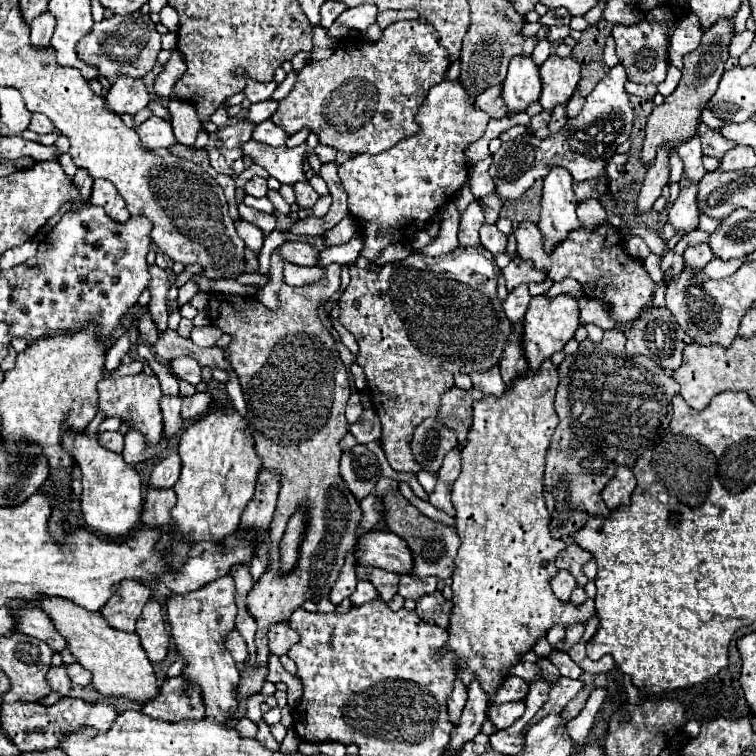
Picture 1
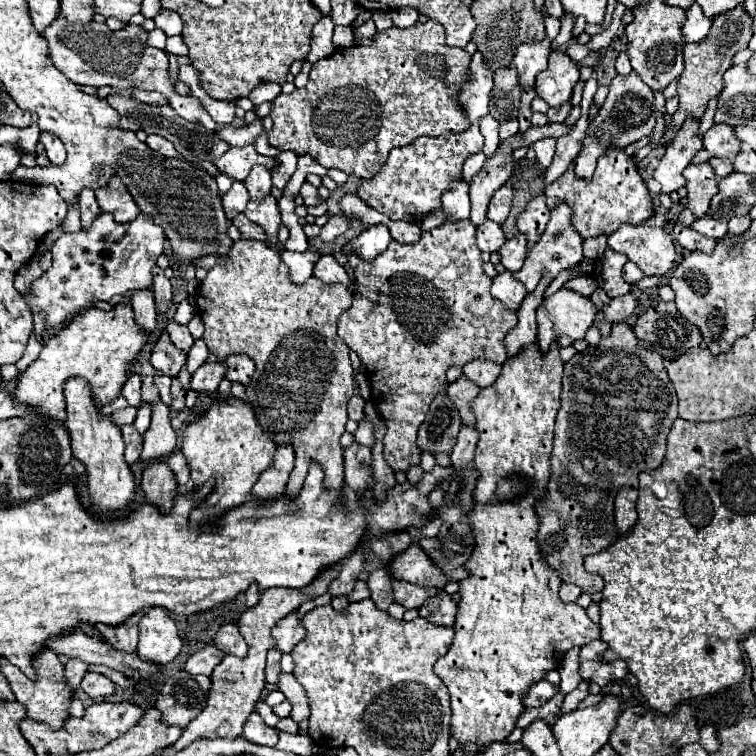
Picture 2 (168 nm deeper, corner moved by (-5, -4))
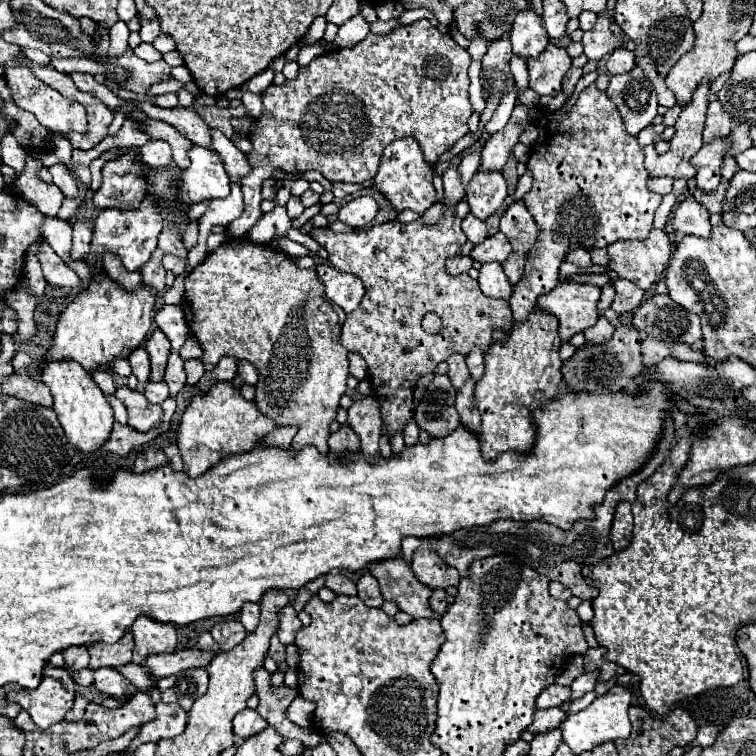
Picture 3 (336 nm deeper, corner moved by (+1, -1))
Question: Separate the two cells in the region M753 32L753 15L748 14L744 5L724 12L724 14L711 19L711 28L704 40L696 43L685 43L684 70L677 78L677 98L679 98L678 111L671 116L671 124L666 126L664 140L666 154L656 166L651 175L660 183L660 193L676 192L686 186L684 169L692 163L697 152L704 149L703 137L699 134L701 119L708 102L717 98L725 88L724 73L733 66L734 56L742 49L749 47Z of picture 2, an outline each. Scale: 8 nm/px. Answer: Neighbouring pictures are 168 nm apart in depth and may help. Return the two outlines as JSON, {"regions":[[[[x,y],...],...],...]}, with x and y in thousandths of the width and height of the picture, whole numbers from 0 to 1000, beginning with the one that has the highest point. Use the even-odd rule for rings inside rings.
{"regions":[[[[984,7],[958,16],[940,25],[940,37],[931,53],[921,57],[906,57],[905,93],[896,103],[897,147],[888,153],[888,164],[881,167],[878,185],[888,189],[897,171],[910,155],[930,153],[942,130],[948,130],[959,116],[958,97],[970,87],[971,74],[981,65],[991,62],[996,42],[996,20],[989,19]]],[[[907,156],[888,189],[881,190],[881,204],[865,217],[864,222],[868,220],[868,225],[861,225],[861,231],[876,246],[873,255],[886,258],[907,246],[905,224],[915,216],[921,202],[931,197],[930,181],[925,177],[926,161],[926,156]]]]}

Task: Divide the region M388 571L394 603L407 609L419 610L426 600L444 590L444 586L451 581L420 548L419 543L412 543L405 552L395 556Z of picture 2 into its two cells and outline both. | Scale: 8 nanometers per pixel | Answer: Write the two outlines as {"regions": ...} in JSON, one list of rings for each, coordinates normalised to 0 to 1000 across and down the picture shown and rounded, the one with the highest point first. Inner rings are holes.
{"regions":[[[[545,718],[536,730],[522,735],[515,746],[513,755],[526,767],[579,778],[579,782],[587,780],[587,775],[597,769],[565,735],[565,730],[556,725],[554,718]]],[[[516,759],[516,767],[521,798],[526,798],[538,806],[550,804],[554,807],[563,794],[573,791],[581,783],[579,778],[560,776],[526,767],[519,759]]]]}

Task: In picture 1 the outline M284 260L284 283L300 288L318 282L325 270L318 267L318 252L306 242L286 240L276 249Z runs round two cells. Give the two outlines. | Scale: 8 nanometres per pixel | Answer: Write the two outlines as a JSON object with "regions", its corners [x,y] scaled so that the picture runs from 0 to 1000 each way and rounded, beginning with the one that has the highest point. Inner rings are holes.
{"regions":[[[[378,317],[365,329],[370,333],[376,348],[386,347],[394,352],[418,353],[421,351],[421,333],[405,320]]],[[[386,347],[376,348],[376,374],[388,381],[397,381],[409,374],[421,373],[429,366],[430,357],[421,352],[394,352]]]]}

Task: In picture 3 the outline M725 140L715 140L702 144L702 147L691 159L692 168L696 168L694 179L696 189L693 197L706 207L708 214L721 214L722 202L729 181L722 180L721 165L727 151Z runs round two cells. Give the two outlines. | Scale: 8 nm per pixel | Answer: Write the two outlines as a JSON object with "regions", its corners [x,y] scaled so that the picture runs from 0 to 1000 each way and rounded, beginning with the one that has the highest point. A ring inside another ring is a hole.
{"regions":[[[[963,184],[929,190],[926,200],[914,210],[915,222],[921,222],[917,234],[921,237],[921,247],[934,257],[954,245],[954,218],[962,200],[962,188]]],[[[954,238],[954,245],[940,255],[935,257],[921,249],[915,259],[923,266],[923,269],[926,269],[926,271],[934,274],[937,283],[954,283],[955,267],[958,265],[959,251],[963,242],[964,239]]]]}

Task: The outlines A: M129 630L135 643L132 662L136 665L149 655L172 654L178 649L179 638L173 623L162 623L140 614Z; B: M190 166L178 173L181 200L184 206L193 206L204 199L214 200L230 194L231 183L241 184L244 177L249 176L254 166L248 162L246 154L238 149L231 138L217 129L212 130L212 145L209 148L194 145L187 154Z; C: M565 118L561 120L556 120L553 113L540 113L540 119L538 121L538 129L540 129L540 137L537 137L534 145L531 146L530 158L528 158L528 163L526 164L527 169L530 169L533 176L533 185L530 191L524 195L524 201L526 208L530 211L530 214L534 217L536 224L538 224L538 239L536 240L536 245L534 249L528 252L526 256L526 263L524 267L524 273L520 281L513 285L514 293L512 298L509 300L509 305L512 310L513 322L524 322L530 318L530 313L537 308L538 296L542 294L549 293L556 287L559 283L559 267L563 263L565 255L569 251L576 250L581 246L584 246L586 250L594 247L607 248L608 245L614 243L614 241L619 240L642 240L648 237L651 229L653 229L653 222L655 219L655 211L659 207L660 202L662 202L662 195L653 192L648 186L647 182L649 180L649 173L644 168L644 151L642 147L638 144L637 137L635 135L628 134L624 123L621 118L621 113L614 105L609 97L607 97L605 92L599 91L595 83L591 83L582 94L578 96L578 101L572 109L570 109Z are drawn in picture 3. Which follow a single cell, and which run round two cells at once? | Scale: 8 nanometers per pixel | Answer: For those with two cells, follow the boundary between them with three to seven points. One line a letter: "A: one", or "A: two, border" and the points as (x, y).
A: one
B: two, border (208, 148), (219, 154), (231, 182)
C: one

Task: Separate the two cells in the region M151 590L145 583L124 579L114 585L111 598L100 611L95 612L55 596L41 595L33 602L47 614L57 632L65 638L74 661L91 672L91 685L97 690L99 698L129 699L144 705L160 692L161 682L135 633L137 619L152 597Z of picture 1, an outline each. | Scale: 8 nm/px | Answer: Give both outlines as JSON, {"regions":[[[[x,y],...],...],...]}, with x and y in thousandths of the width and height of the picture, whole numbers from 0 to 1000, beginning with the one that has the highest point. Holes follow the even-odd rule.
{"regions":[[[[164,766],[151,774],[149,787],[132,810],[146,829],[179,837],[187,808],[198,794],[201,779],[192,771]]],[[[54,787],[44,798],[70,821],[75,836],[86,844],[98,874],[120,889],[120,906],[131,923],[171,925],[190,933],[209,921],[213,902],[180,837],[146,829],[132,808],[119,810],[86,791]]]]}

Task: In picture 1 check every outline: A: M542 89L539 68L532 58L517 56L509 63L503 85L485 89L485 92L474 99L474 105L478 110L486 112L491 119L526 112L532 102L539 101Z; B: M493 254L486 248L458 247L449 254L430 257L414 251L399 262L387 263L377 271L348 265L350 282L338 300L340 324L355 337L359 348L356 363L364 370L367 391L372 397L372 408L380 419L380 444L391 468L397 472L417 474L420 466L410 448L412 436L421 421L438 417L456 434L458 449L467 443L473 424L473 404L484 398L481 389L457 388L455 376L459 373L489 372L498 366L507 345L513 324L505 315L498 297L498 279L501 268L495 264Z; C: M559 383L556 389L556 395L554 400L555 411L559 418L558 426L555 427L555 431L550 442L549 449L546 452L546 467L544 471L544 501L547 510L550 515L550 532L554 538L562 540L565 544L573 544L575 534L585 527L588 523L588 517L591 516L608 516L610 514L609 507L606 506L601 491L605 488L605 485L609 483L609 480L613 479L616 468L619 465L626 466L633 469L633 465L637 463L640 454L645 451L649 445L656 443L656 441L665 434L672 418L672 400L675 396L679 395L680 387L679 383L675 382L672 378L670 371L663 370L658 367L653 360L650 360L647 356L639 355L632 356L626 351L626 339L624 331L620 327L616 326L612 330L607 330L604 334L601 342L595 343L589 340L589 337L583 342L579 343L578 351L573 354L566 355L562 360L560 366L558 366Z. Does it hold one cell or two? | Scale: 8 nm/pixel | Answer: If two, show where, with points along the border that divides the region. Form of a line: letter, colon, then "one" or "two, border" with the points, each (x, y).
A: two, border (502, 85), (500, 97), (509, 113)
B: two, border (456, 385), (451, 387), (440, 398), (437, 406), (437, 415)
C: one

